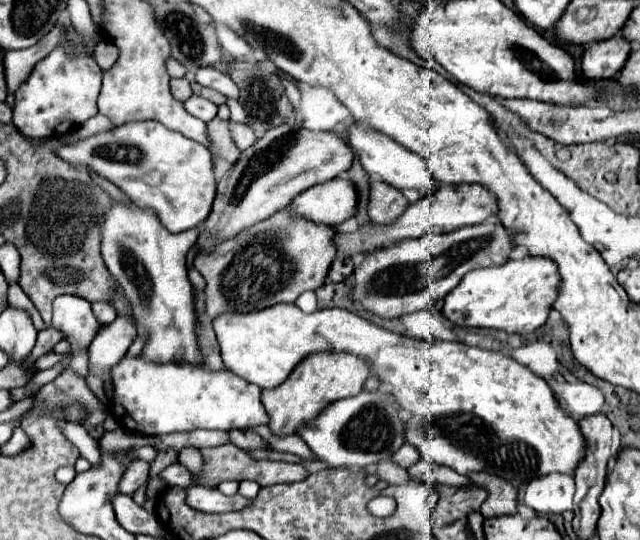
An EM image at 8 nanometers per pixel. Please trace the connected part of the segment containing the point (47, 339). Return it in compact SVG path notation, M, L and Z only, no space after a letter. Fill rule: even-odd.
M49 326L38 332L36 345L27 359L27 363L34 362L38 357L52 351L55 344L63 339L63 335Z

